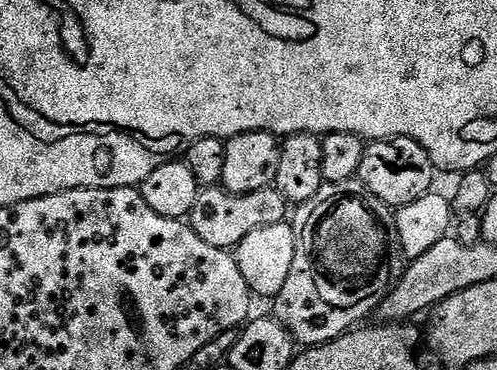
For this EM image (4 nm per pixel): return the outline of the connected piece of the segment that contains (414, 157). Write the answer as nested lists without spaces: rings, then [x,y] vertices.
[[[402,137],[370,142],[363,153],[359,179],[371,193],[375,193],[375,197],[388,203],[390,208],[396,209],[430,194],[434,190],[433,174],[435,168],[428,149],[419,141]]]

